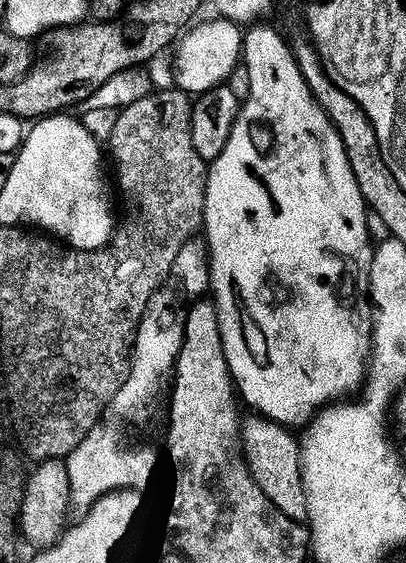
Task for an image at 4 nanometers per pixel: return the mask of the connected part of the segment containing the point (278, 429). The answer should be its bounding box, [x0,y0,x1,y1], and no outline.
[240,416,308,523]

